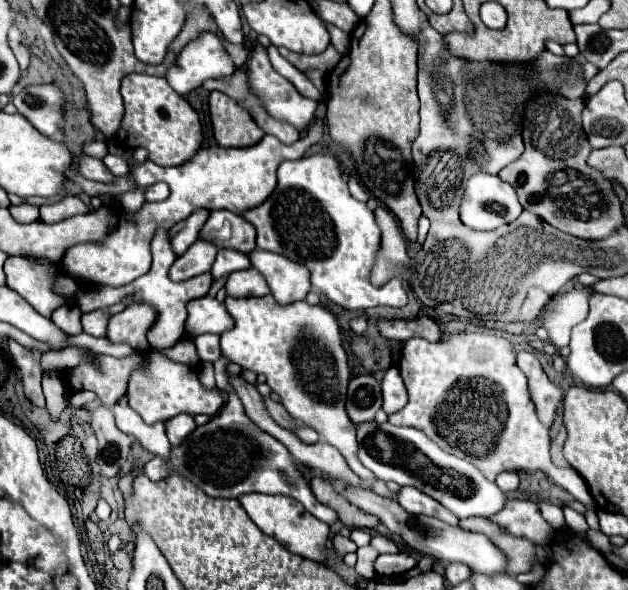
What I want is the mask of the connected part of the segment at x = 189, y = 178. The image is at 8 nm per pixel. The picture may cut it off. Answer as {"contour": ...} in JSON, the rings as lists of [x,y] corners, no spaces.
{"contour":[[[314,120],[306,136],[290,146],[282,144],[274,136],[264,136],[258,144],[246,148],[202,148],[188,162],[174,168],[162,168],[152,160],[142,162],[140,182],[166,182],[170,186],[170,198],[156,204],[146,202],[138,212],[132,214],[120,214],[118,228],[102,244],[82,243],[68,249],[62,259],[64,272],[72,274],[78,282],[82,280],[108,286],[124,286],[132,282],[150,268],[150,240],[158,228],[172,228],[198,208],[220,208],[234,214],[244,214],[246,210],[262,204],[276,188],[276,170],[280,162],[302,158],[310,146],[322,140],[322,136],[324,120]]]}

